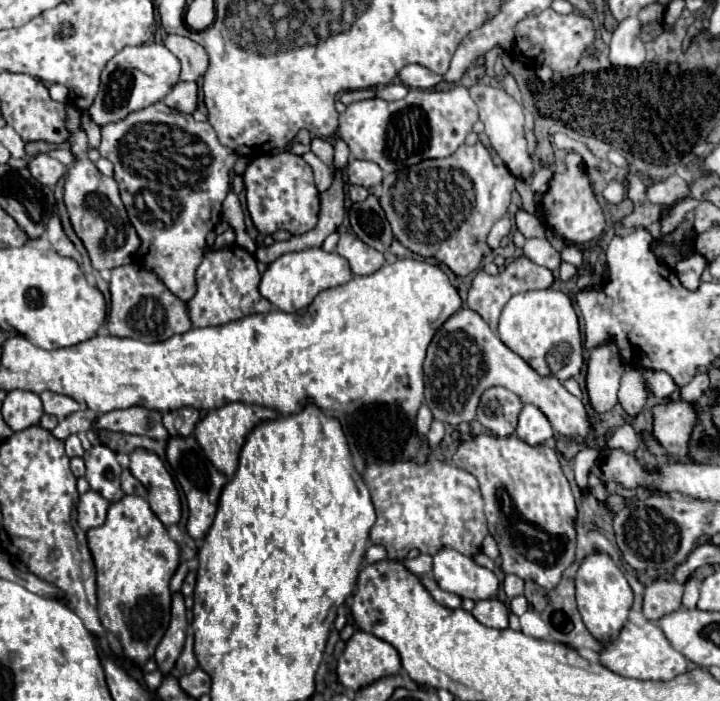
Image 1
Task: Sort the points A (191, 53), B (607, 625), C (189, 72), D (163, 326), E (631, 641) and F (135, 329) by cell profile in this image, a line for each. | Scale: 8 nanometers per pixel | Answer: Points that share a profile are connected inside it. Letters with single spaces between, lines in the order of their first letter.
A C
B
D F
E

